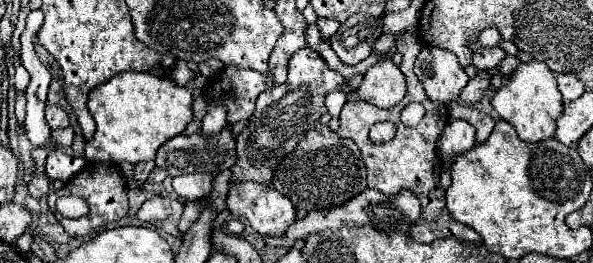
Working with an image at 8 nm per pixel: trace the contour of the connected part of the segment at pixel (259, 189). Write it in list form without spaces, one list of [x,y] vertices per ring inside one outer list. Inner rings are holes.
[[[241,182],[229,188],[227,208],[233,216],[245,218],[251,228],[263,236],[281,238],[297,220],[297,210],[285,196],[279,196],[271,186]]]

